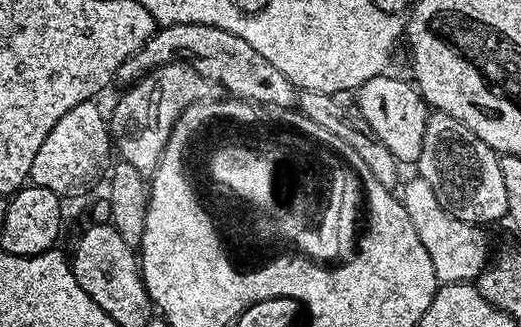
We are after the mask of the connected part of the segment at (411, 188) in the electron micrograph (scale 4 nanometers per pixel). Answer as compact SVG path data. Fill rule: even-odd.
M421 175L401 186L400 200L408 211L408 219L412 219L412 227L416 227L416 235L420 235L420 243L424 243L424 251L432 259L432 267L436 271L439 282L442 283L470 283L482 272L486 261L485 232L475 226L464 223L460 219L450 217L448 211L440 207L434 198L434 192Z

